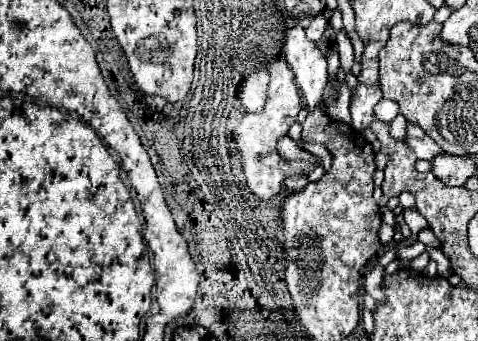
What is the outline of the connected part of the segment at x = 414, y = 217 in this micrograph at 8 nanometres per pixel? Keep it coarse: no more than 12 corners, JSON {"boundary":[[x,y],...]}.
{"boundary":[[416,208],[404,210],[404,222],[412,234],[428,226]]}

